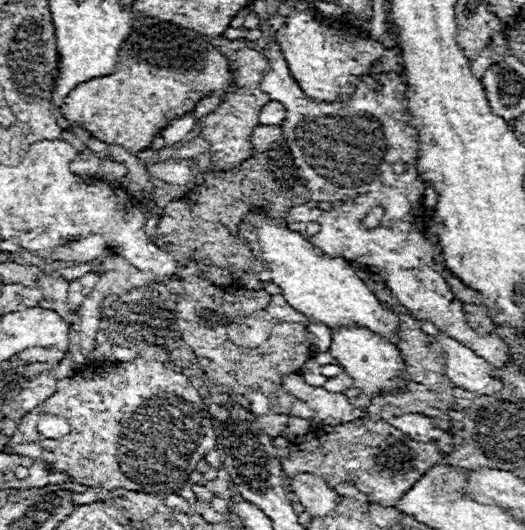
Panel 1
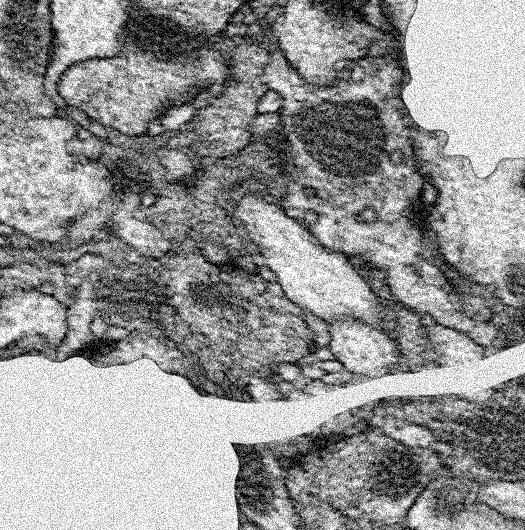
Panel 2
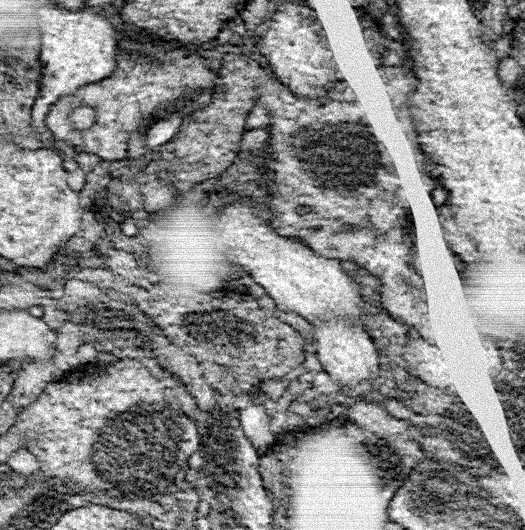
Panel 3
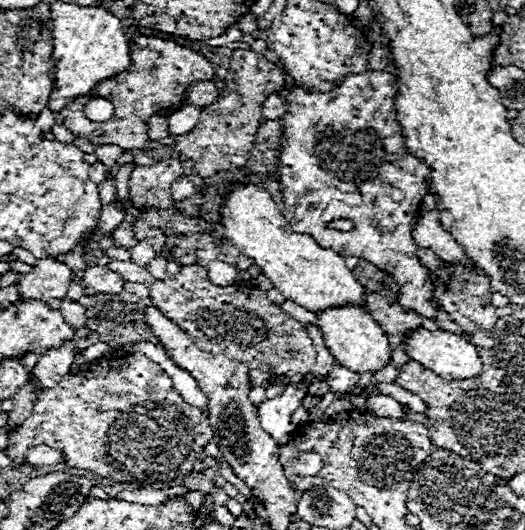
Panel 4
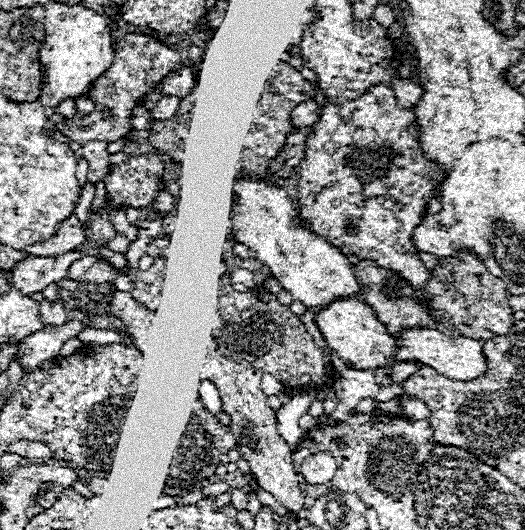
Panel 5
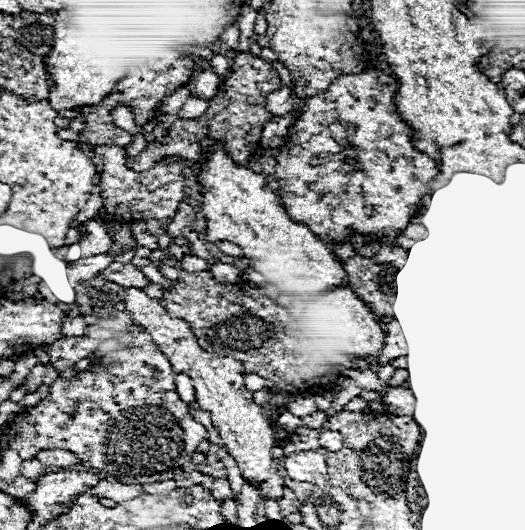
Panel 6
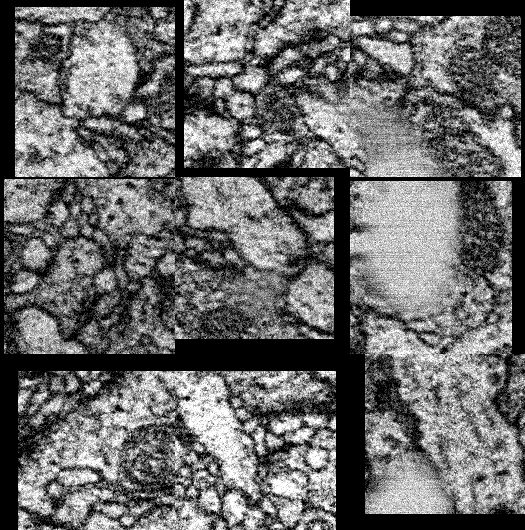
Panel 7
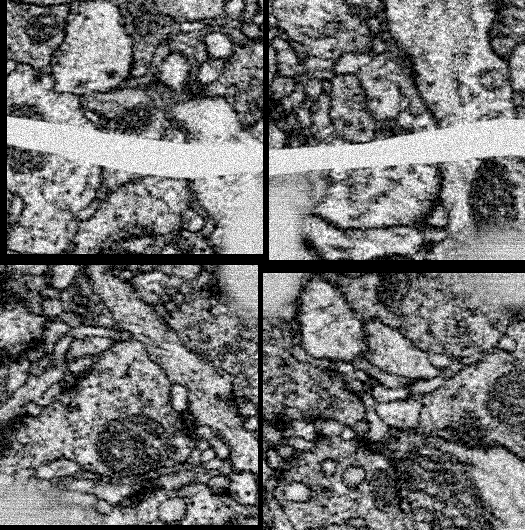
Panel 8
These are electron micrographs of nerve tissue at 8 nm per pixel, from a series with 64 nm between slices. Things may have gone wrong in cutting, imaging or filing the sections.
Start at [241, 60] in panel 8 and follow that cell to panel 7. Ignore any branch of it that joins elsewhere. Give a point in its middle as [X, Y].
[67, 291]

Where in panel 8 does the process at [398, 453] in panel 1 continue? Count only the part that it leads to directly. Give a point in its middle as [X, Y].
[377, 498]

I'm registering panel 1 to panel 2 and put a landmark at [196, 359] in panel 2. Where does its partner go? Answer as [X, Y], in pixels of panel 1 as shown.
[201, 383]

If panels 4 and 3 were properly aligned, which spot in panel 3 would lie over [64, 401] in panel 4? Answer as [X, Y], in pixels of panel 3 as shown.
[48, 408]

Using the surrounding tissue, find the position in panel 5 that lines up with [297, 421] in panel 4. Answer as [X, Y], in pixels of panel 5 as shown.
[308, 425]

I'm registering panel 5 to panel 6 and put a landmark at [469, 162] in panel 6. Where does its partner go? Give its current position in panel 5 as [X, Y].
[477, 165]

